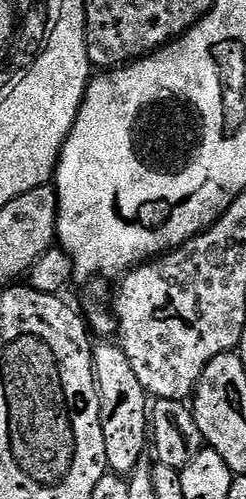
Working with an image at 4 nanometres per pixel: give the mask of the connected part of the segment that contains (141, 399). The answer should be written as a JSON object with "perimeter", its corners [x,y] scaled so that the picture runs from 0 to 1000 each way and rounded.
{"perimeter":[[[398,685],[374,701],[402,788],[402,838],[439,938],[463,950],[524,952],[585,918],[606,888],[606,792],[573,776],[496,693],[451,687]]]}

